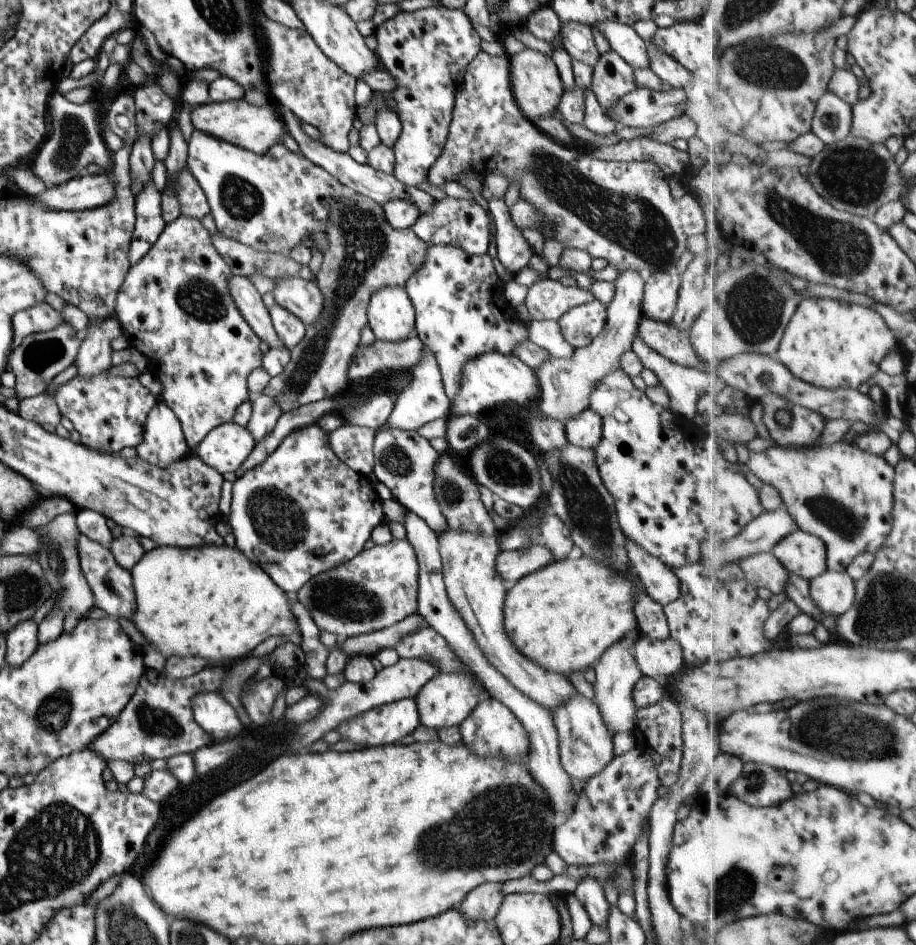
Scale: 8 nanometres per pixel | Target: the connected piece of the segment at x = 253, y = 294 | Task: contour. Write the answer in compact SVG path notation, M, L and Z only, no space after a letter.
M232 275L228 280L228 290L236 308L250 324L250 328L258 335L261 341L266 342L271 348L285 348L282 340L274 330L269 309L264 304L260 292L257 292L253 281L249 277Z

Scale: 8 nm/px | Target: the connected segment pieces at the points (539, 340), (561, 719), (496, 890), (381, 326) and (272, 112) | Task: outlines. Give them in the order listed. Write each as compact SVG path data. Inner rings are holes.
M532 320L528 324L528 338L540 348L550 352L550 356L557 359L566 359L572 356L574 348L568 344L567 340L564 340L558 321Z
M584 695L570 696L553 716L558 732L558 752L560 762L571 780L588 780L602 772L615 757L613 742L604 724L599 708Z
M484 882L468 892L466 898L458 906L464 920L466 922L493 920L506 896L502 891L502 886L503 884L499 883Z
M387 286L376 290L368 302L368 325L376 339L399 343L415 330L415 308L405 288Z
M246 99L219 103L208 102L195 106L190 113L192 125L196 130L204 131L218 140L225 140L256 154L264 154L274 144L278 144L280 136L286 129L275 107L258 108L258 106L252 106Z

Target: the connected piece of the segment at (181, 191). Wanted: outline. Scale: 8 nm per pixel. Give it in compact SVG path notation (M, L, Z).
M182 168L178 178L174 182L168 182L168 186L170 188L174 186L172 192L178 198L180 212L184 216L202 220L206 214L210 213L210 207L206 196L204 196L204 191L188 168Z

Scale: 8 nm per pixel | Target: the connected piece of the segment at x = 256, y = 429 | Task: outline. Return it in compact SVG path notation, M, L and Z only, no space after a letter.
M263 394L252 402L252 416L248 422L248 432L252 434L254 442L258 443L276 426L277 420L282 416L280 404L276 404L276 400L268 394Z

